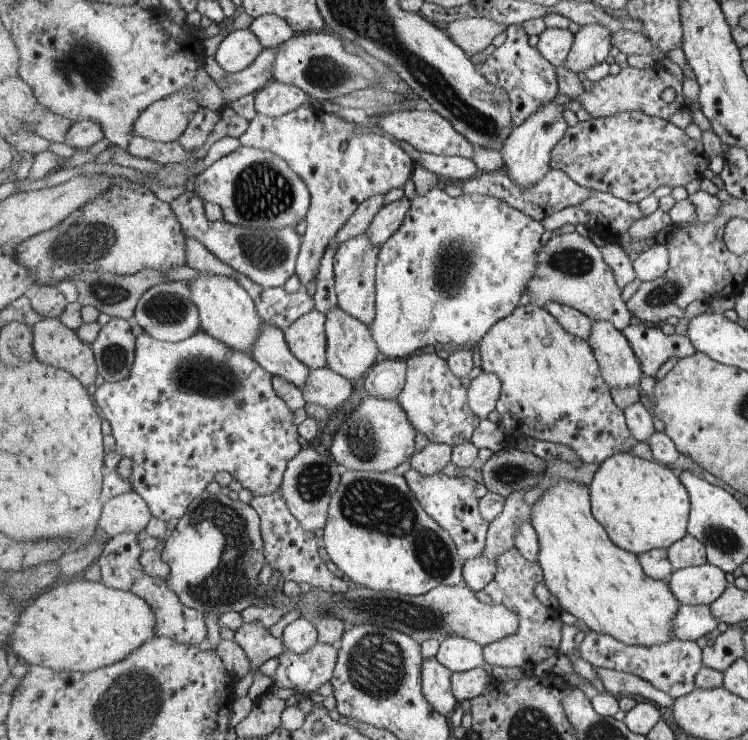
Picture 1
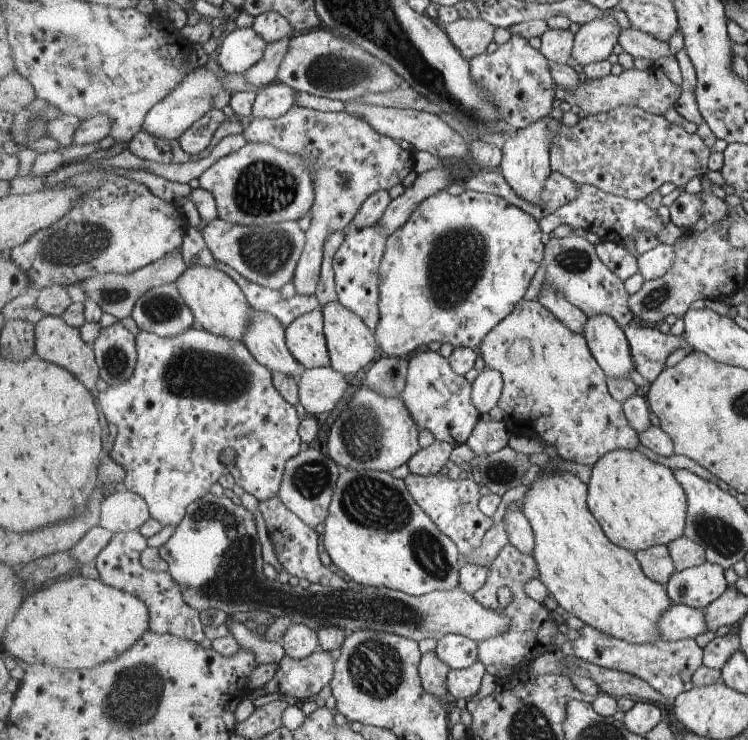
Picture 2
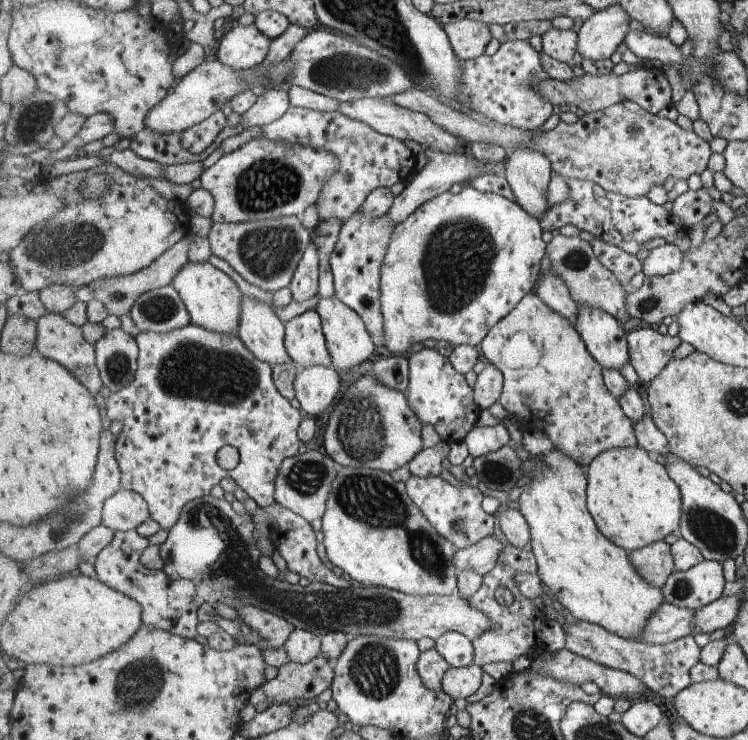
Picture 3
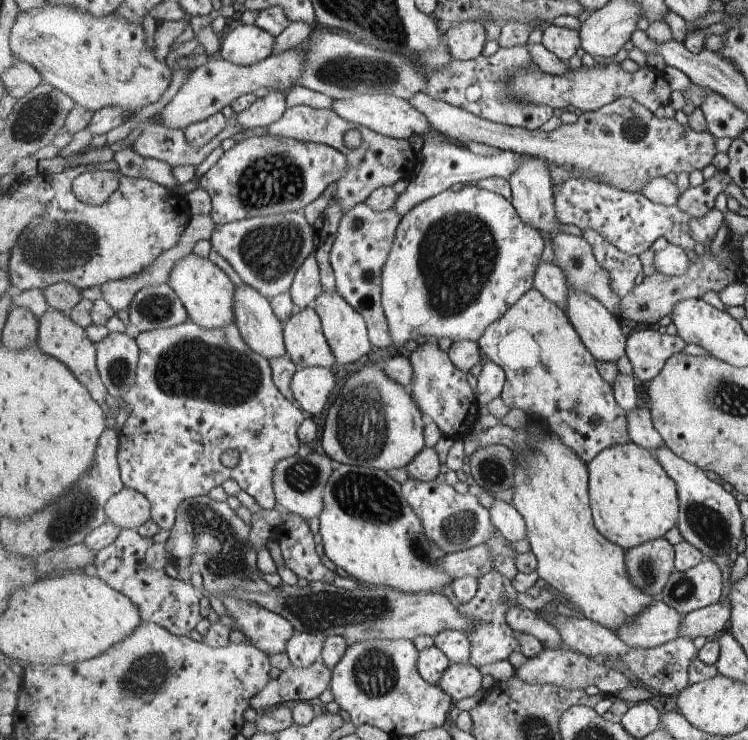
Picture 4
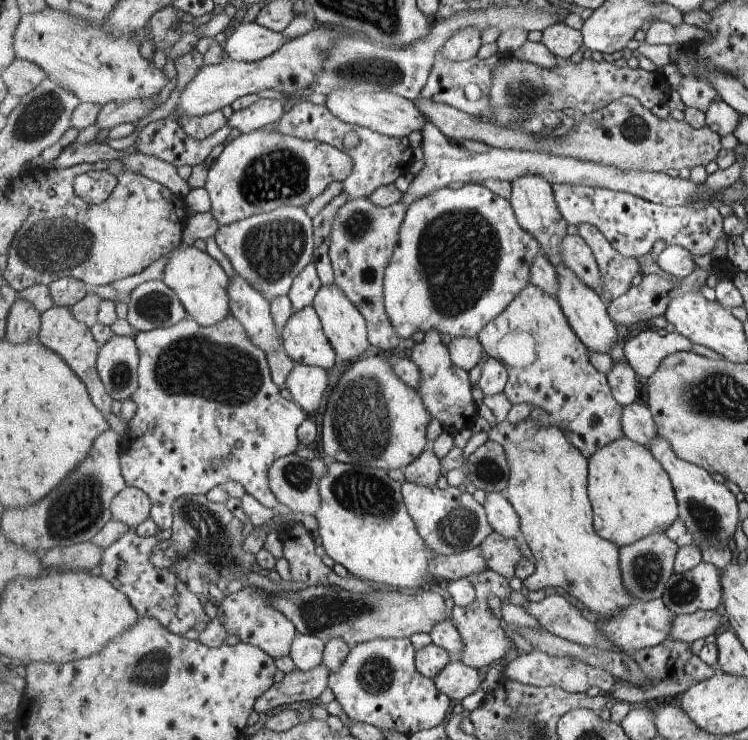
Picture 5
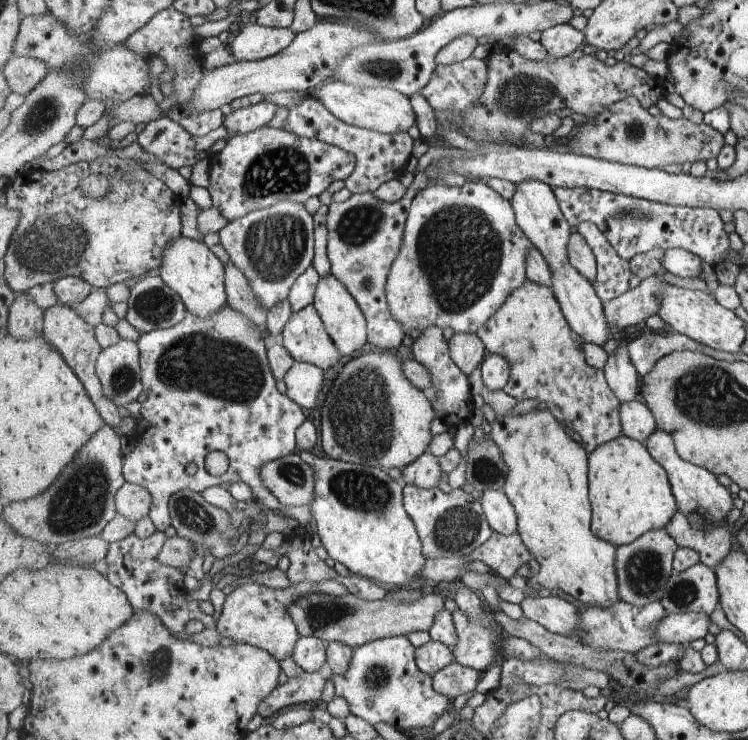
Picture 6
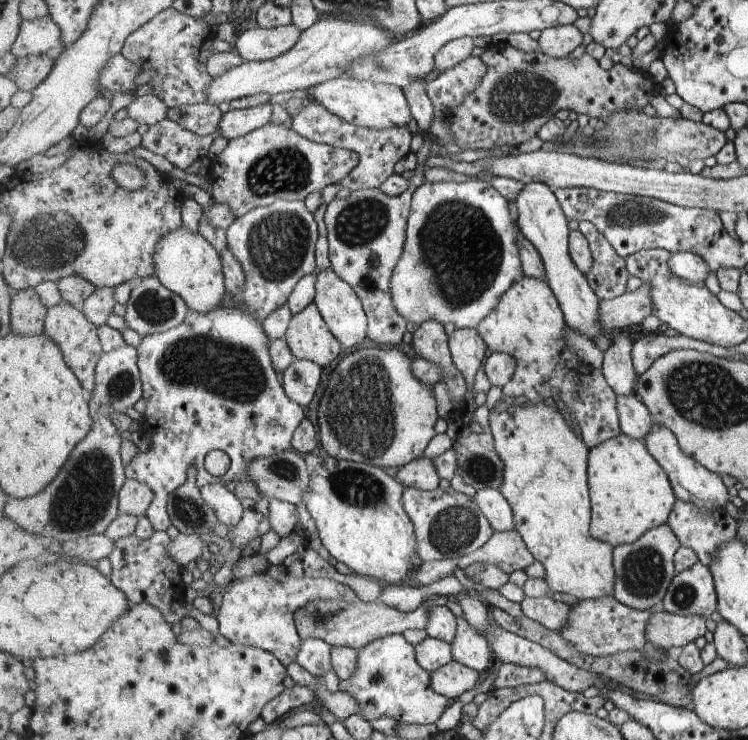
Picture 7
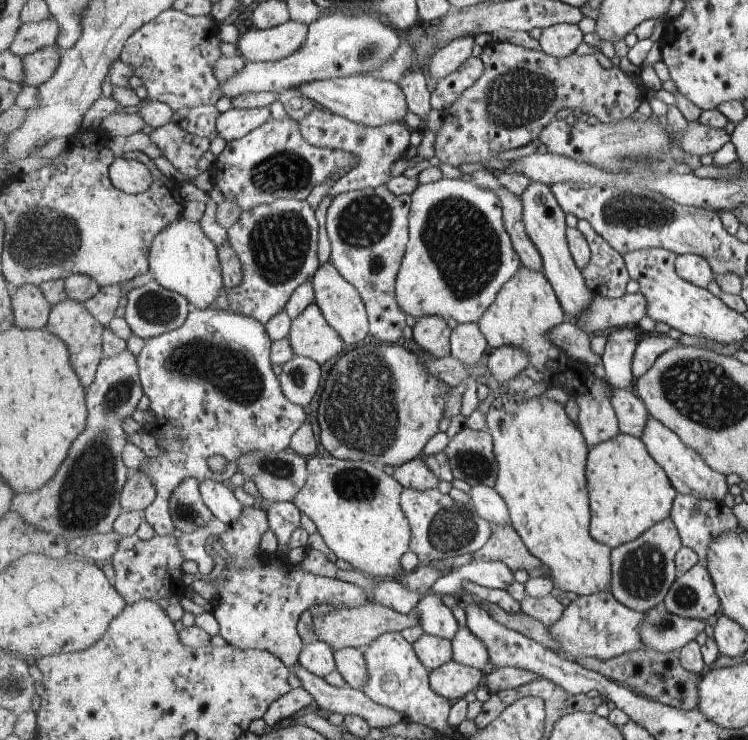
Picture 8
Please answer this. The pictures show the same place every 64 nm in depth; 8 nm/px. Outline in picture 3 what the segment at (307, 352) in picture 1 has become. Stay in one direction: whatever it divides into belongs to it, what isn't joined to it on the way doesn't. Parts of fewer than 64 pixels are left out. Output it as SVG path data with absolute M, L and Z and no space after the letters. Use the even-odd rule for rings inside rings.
M315 309L286 323L286 348L293 362L305 369L333 366L322 317Z

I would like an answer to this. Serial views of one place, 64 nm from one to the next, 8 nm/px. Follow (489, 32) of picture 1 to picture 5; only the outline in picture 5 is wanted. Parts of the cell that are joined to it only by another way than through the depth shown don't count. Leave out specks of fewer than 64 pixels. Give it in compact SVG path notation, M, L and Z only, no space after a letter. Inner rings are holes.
M474 27L459 30L442 49L441 54L450 62L467 61L477 57L483 47L481 31Z

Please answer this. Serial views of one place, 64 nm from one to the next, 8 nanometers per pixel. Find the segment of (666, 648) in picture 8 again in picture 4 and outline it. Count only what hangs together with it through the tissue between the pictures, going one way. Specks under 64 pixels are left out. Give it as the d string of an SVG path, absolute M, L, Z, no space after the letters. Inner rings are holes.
M726 599L724 602L685 614L682 636L691 639L699 638L699 636L707 638L718 636L725 631L731 620L732 604Z

